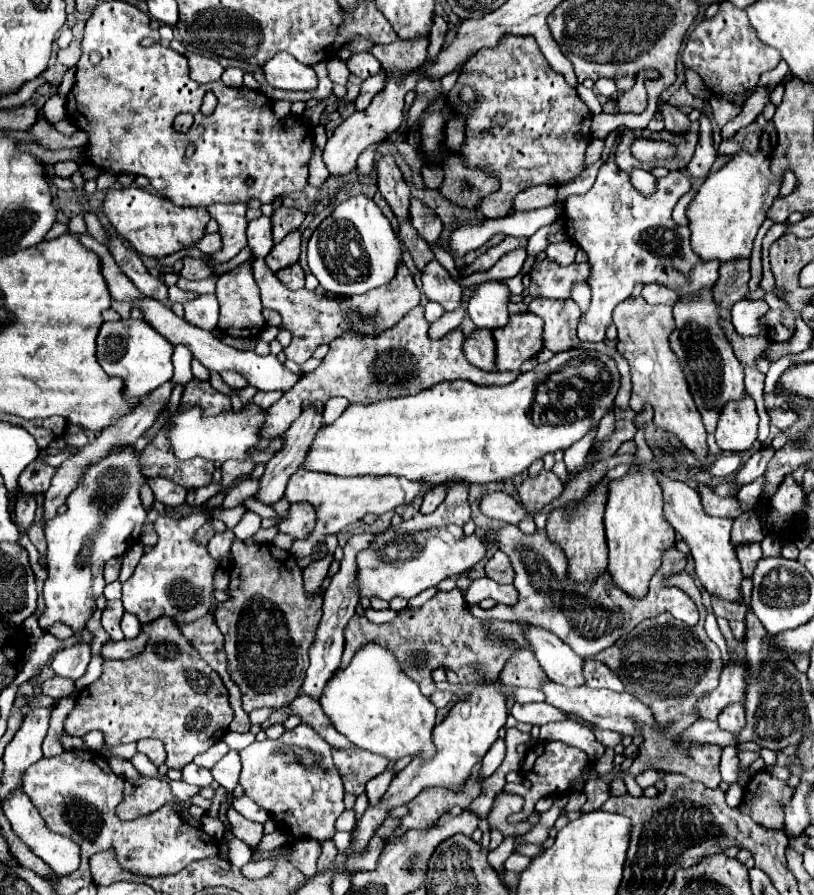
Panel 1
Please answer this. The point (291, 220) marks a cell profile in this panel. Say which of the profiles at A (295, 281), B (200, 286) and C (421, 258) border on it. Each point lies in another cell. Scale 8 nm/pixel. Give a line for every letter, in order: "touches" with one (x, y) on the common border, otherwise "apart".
A: apart
B: apart
C: apart

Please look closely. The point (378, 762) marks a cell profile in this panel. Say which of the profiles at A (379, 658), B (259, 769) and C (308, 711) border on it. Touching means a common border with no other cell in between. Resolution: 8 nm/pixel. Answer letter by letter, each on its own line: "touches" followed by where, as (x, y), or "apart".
A: touches (372, 753)
B: touches (338, 770)
C: touches (341, 748)

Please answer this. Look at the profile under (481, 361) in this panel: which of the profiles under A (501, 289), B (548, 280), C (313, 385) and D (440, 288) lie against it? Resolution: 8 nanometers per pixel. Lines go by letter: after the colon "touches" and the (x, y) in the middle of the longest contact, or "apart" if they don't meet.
A: touches (484, 327)
B: apart
C: touches (472, 363)
D: apart

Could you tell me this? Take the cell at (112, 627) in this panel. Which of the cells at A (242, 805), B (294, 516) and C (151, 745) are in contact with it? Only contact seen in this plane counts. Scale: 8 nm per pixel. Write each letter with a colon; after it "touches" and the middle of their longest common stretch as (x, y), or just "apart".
A: apart
B: apart
C: apart

